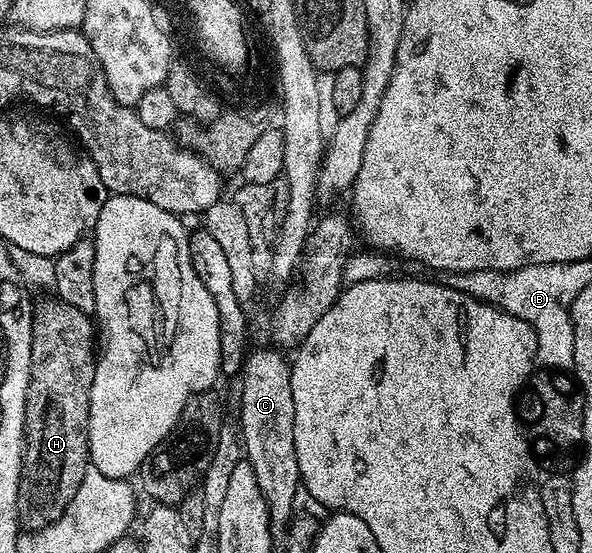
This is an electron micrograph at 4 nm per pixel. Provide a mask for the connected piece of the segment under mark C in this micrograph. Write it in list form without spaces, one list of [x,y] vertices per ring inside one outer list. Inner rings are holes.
[[[273,347],[258,348],[245,357],[240,373],[240,424],[245,459],[252,466],[259,488],[268,504],[270,529],[273,535],[287,530],[294,516],[294,500],[300,492],[300,469],[294,452],[294,400],[290,391],[292,375],[289,361]]]

